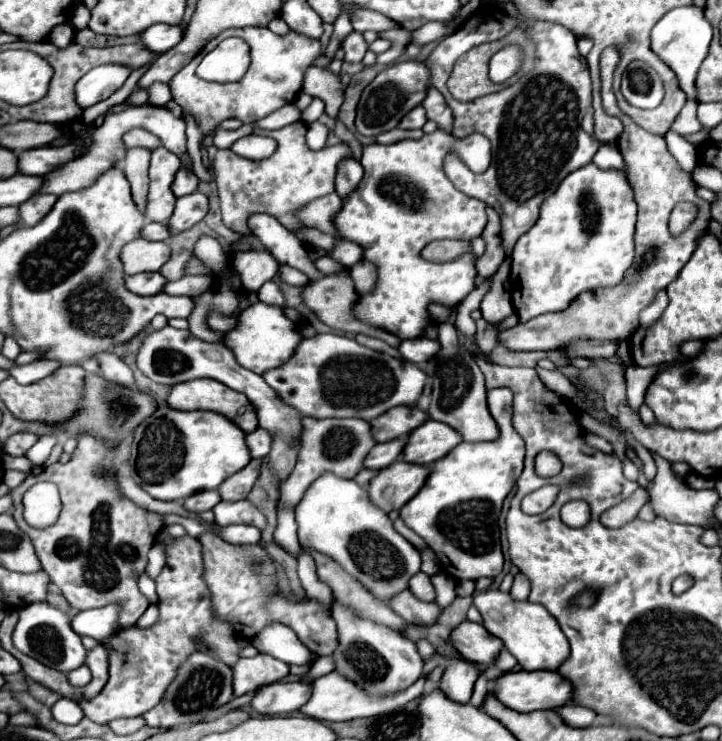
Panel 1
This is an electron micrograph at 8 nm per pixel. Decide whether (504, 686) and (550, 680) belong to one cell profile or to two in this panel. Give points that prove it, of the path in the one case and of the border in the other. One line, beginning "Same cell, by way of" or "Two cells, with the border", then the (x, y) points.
Same cell, by way of (523, 686)

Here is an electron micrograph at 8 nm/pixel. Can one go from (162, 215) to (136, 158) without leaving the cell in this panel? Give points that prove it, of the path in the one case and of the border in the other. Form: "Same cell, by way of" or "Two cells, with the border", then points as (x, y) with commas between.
Two cells, with the border (144, 214), (148, 203), (150, 185), (148, 168), (150, 165), (150, 158), (152, 152)

